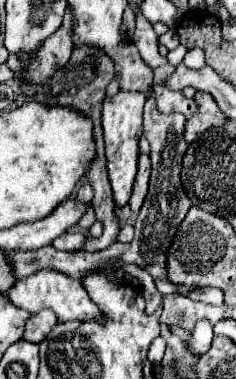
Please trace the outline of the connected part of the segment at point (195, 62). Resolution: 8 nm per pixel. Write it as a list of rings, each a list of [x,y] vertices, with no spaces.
[[[193,48],[193,50],[189,50],[189,52],[185,54],[185,58],[183,58],[183,64],[185,64],[187,68],[201,68],[201,66],[205,66],[203,50],[201,50],[201,48]]]

